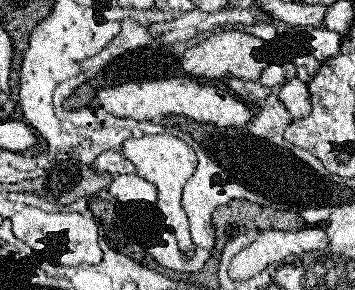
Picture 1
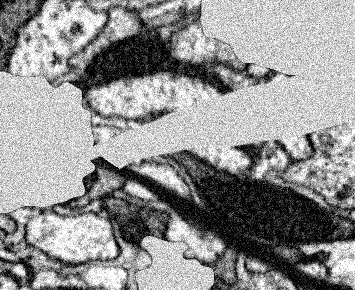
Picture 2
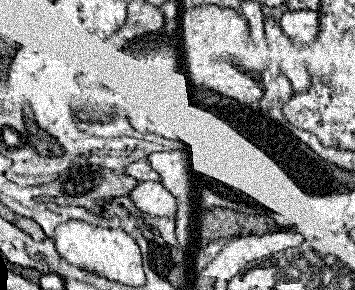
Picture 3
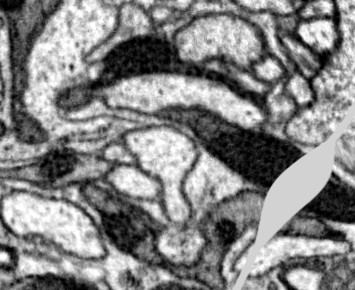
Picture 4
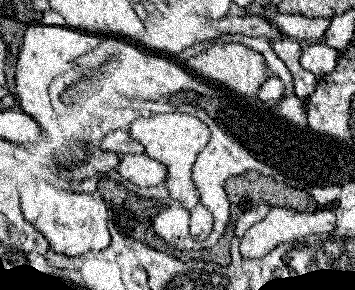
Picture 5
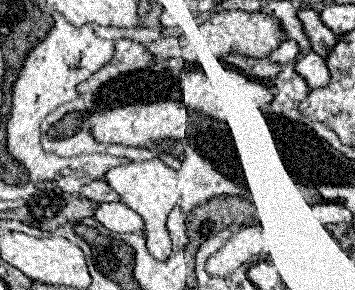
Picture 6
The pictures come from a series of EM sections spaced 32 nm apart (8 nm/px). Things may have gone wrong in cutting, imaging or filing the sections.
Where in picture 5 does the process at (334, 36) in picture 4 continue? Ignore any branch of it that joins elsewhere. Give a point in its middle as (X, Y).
(317, 59)

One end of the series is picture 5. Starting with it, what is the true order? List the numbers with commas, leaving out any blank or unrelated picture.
5, 1, 2, 6, 3, 4

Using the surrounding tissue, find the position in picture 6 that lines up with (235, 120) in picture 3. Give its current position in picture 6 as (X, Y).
(226, 143)

